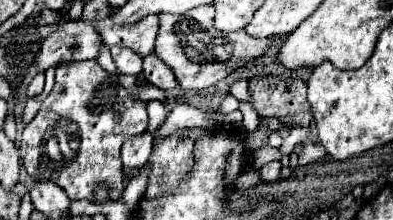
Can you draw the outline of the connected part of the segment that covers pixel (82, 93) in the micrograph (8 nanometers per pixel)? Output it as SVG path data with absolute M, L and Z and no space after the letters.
M83 60L75 62L71 66L59 66L55 74L55 86L51 94L43 100L39 112L35 118L25 126L21 140L19 140L19 154L23 160L23 166L29 176L37 180L49 180L55 182L65 190L65 194L71 200L83 200L93 196L93 186L97 182L117 182L117 194L113 194L111 200L121 196L123 192L123 166L121 166L121 144L125 138L131 138L133 134L145 132L149 124L145 102L133 98L117 80L117 76L99 70L95 60Z

